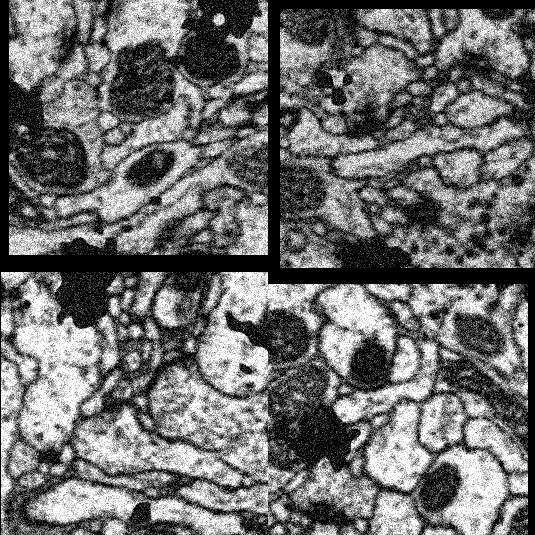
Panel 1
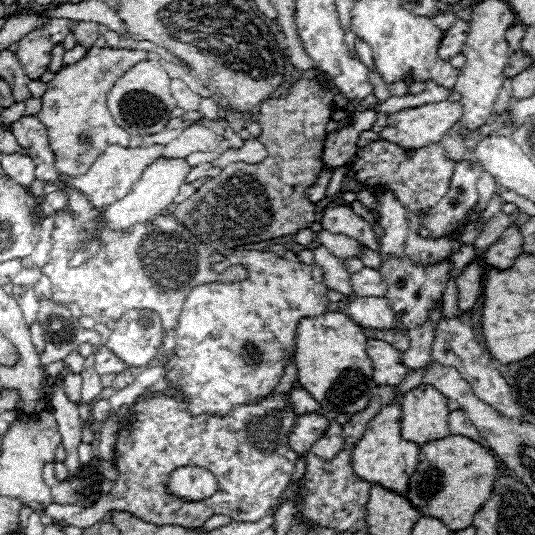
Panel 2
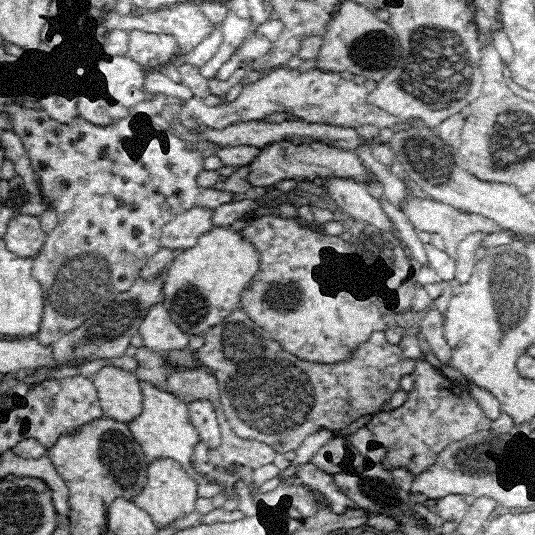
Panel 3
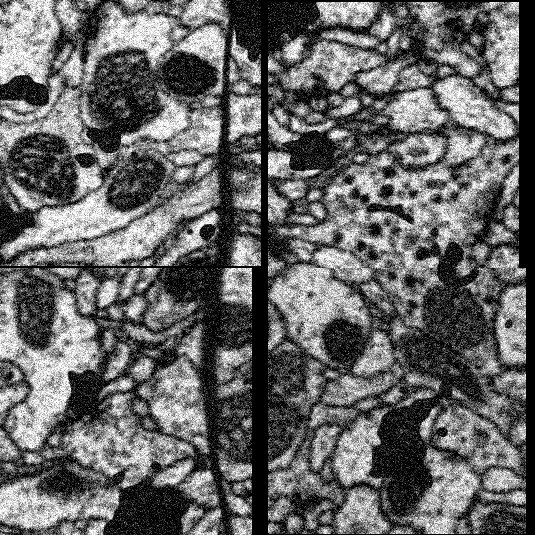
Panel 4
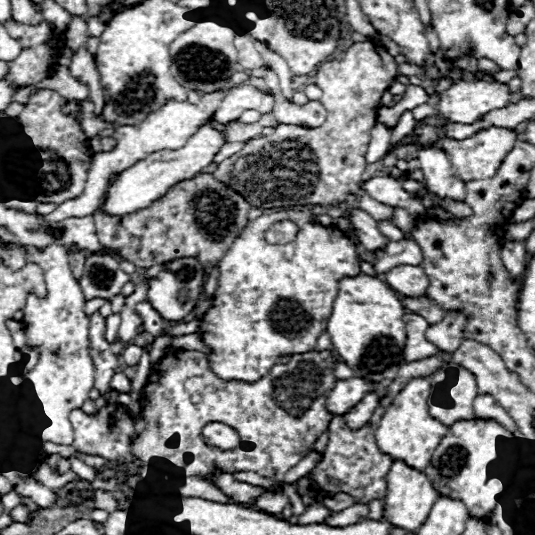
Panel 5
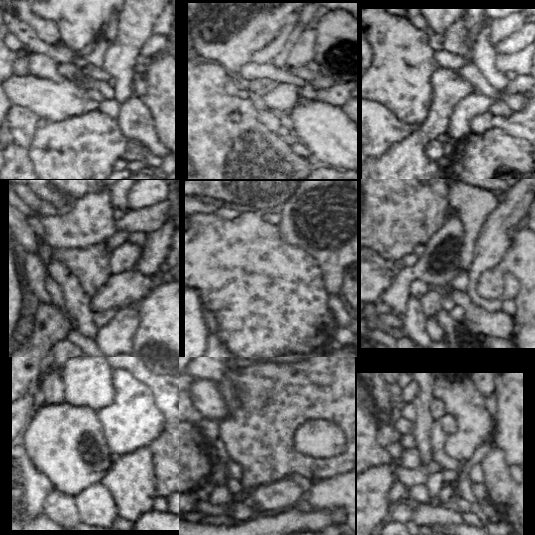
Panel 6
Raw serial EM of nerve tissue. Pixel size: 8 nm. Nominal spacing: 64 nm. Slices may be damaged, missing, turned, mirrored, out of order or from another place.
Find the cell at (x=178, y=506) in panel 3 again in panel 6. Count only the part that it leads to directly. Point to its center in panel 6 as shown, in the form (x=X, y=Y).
(x=130, y=480)

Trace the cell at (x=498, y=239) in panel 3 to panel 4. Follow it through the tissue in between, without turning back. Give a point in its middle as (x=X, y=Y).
(x=66, y=273)

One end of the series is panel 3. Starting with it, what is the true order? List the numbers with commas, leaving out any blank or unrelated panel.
3, 4, 1, 5, 2, 6

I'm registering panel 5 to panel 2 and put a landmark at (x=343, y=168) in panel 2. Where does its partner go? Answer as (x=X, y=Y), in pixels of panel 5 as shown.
(x=396, y=137)

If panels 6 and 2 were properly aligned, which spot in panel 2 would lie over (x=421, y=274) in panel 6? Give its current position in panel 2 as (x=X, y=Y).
(x=78, y=339)

